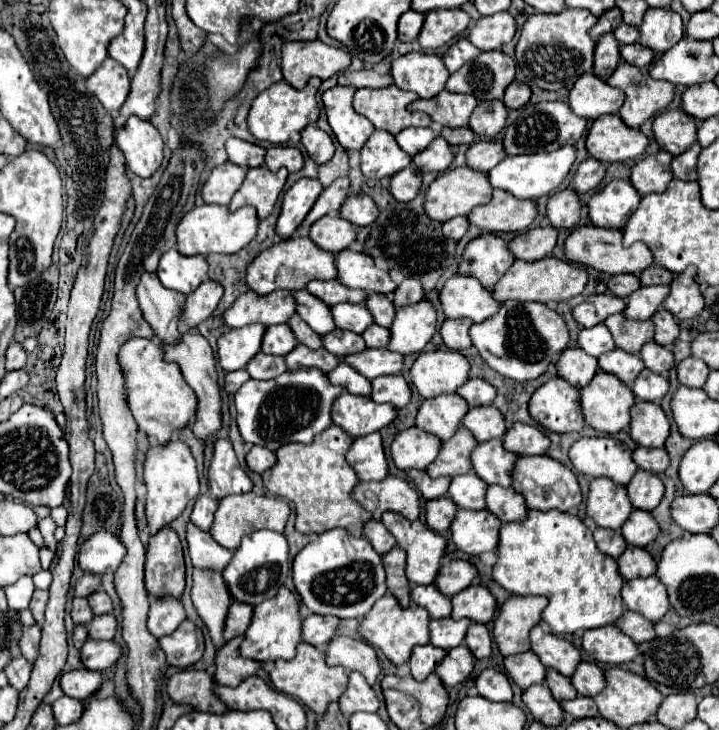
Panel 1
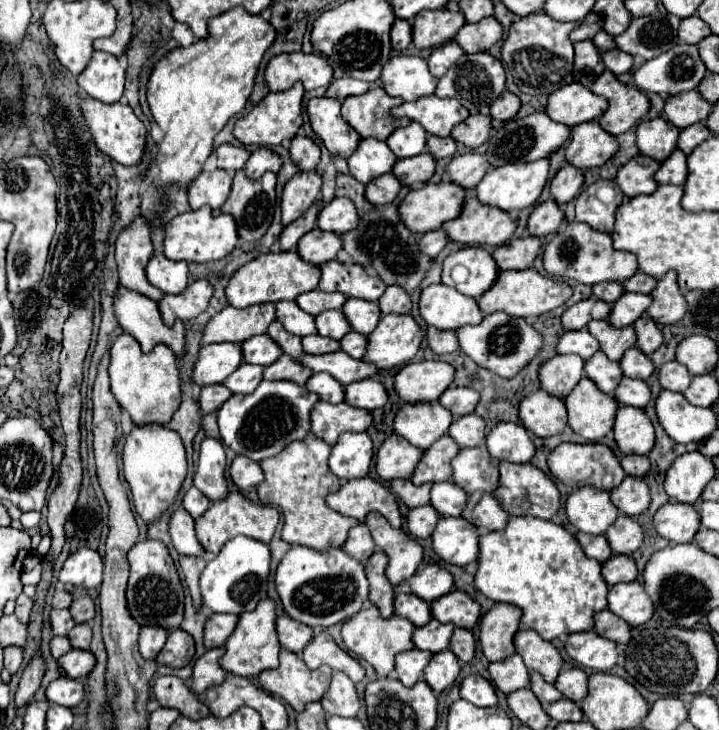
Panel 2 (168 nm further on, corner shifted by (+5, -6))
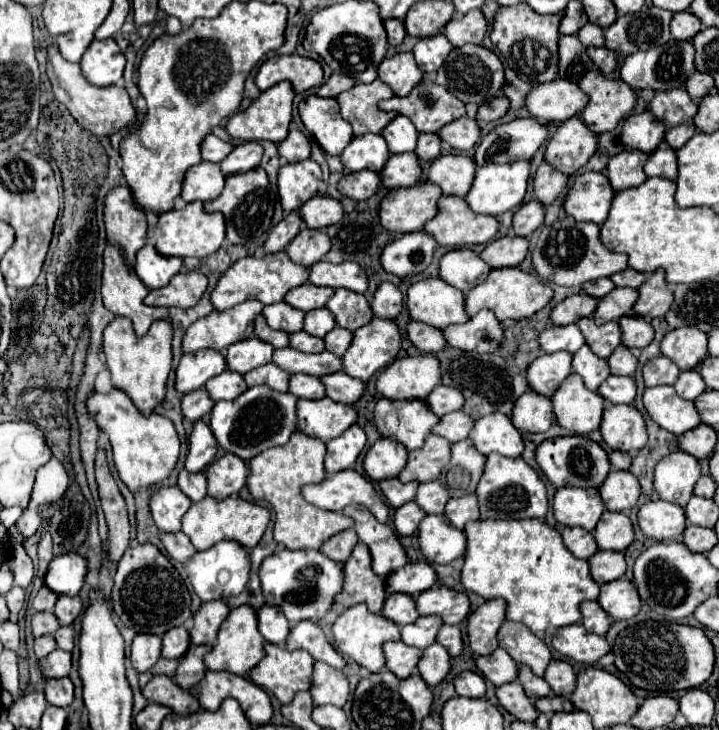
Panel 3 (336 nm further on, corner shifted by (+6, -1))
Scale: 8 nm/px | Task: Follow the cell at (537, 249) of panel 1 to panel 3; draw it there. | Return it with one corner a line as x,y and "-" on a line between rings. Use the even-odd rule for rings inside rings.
504,236
504,238
492,240
480,252
480,258
490,268
506,268
506,266
518,266
526,254
528,254
528,240
526,238

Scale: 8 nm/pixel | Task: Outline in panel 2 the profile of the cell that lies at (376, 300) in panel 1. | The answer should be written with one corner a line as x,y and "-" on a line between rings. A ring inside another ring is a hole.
349,297
347,303
343,305
343,313
349,319
351,327
363,335
369,335
381,319
381,311
377,303
365,299
353,299
353,297

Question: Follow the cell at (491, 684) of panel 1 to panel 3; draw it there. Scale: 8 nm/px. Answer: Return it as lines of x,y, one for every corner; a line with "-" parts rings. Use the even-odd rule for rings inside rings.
462,672
454,678
454,688
458,696
468,696
468,698
484,698
486,686
484,678
476,672

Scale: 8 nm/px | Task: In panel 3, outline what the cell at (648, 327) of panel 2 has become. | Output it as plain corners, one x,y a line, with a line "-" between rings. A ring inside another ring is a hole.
626,314
618,324
622,330
622,344
628,348
646,348
654,338
652,326
642,316

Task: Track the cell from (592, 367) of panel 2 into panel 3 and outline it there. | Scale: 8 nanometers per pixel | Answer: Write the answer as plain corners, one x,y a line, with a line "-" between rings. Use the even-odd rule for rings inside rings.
586,344
572,358
572,372
580,374
588,390
596,390
608,376
610,368
604,358
598,358

